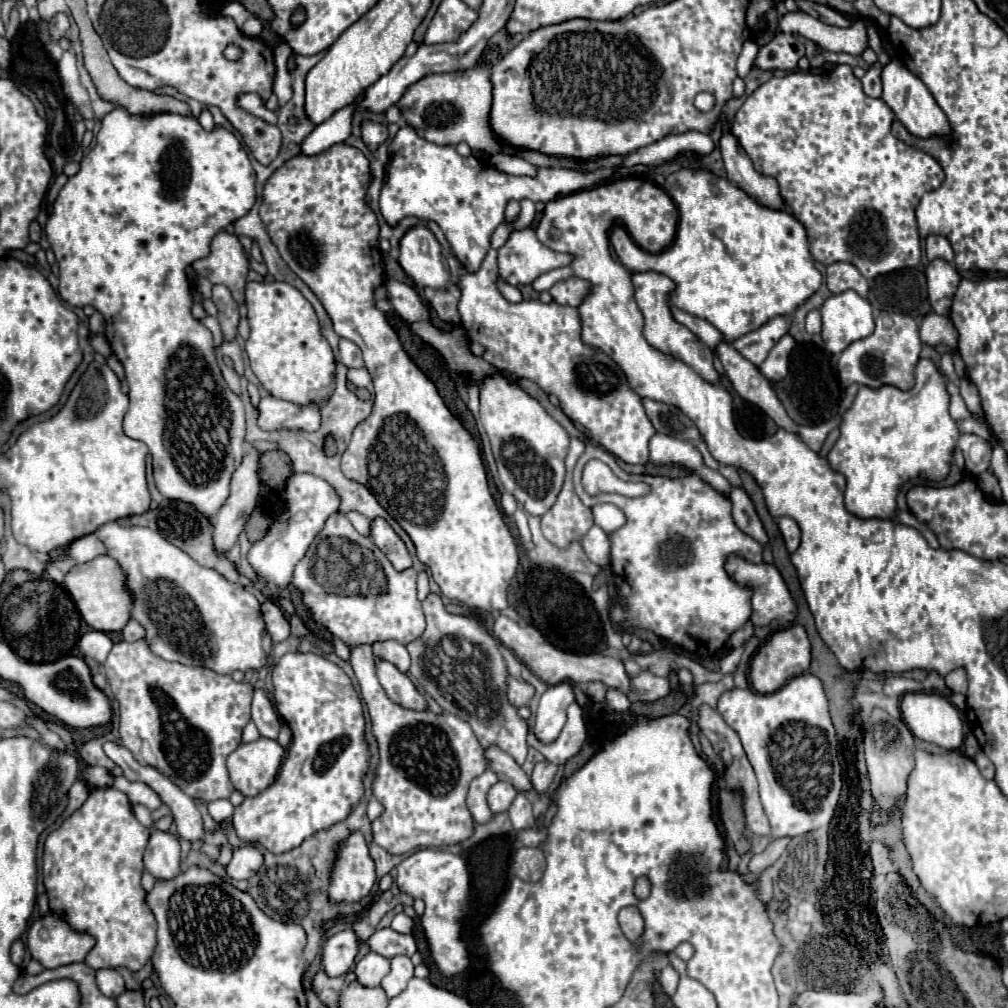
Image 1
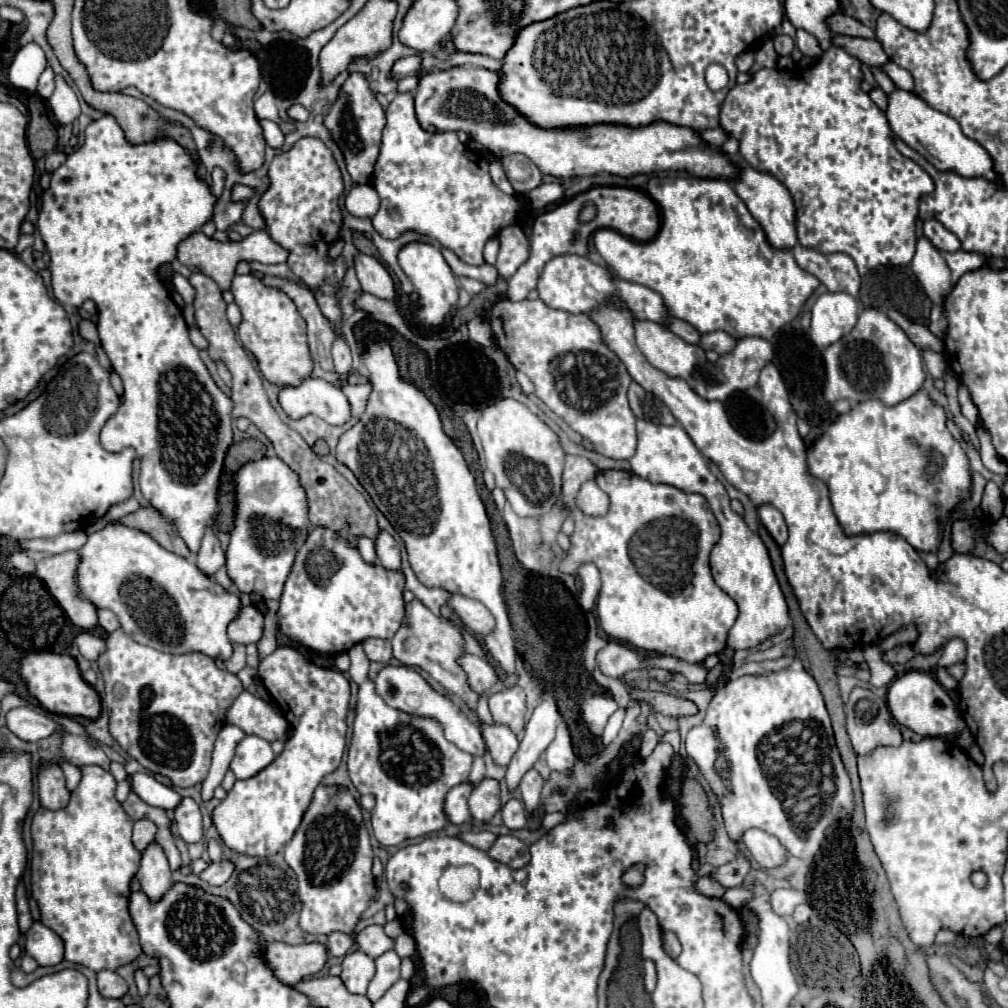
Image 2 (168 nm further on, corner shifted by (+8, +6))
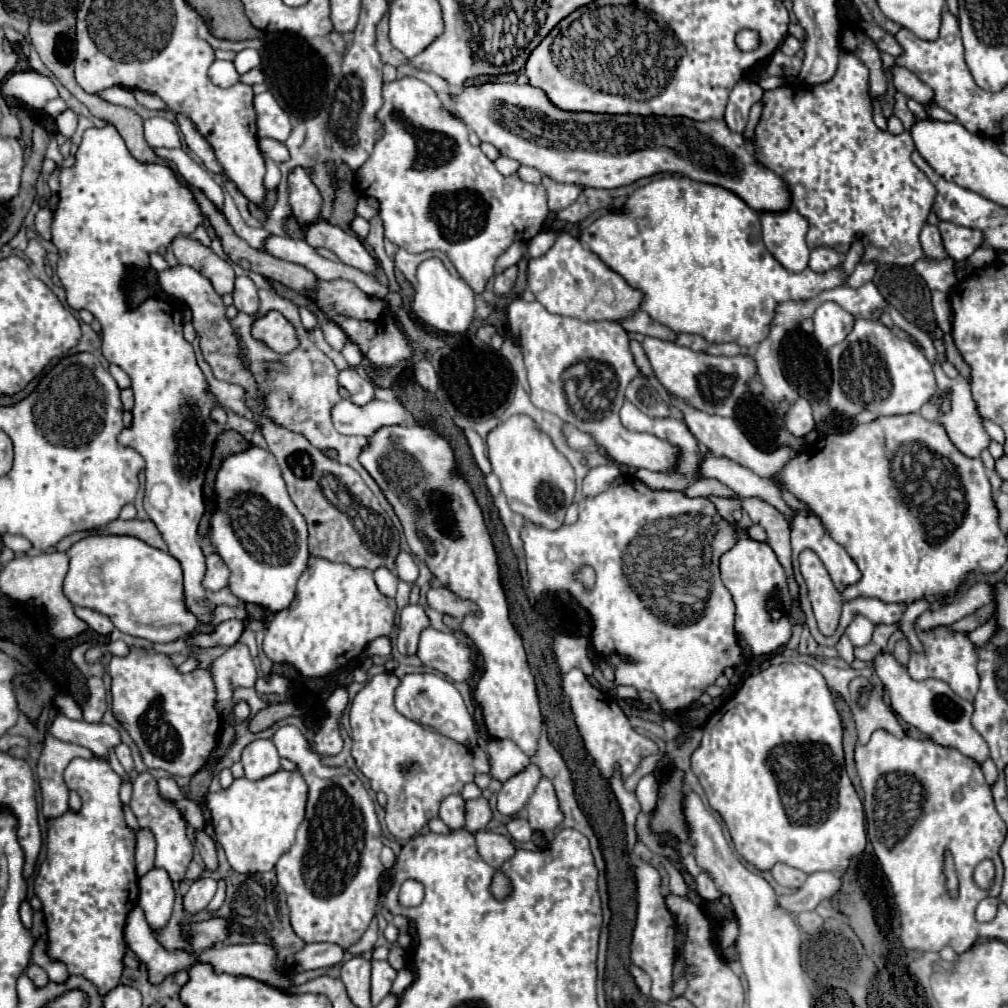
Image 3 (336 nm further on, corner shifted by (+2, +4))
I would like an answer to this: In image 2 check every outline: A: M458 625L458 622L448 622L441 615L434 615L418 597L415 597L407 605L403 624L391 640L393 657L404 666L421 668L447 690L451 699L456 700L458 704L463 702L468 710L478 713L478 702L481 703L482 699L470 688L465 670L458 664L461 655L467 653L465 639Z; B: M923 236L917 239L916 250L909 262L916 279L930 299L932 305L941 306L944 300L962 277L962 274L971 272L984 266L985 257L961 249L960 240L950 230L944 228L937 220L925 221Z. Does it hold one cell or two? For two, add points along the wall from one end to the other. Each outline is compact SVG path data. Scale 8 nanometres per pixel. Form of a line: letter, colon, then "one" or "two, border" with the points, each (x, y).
A: one
B: two, border (923, 236), (941, 249), (948, 251), (960, 249)

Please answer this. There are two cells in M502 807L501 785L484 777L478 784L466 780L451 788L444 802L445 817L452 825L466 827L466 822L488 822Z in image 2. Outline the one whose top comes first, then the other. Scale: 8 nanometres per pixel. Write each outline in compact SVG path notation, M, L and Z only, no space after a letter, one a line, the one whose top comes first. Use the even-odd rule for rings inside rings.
M484 777L476 784L468 798L469 814L473 822L488 822L494 814L498 816L502 807L501 785L494 778Z
M466 780L451 788L444 802L445 817L452 825L466 827L466 822L472 824L472 814L469 814L468 798L475 784Z

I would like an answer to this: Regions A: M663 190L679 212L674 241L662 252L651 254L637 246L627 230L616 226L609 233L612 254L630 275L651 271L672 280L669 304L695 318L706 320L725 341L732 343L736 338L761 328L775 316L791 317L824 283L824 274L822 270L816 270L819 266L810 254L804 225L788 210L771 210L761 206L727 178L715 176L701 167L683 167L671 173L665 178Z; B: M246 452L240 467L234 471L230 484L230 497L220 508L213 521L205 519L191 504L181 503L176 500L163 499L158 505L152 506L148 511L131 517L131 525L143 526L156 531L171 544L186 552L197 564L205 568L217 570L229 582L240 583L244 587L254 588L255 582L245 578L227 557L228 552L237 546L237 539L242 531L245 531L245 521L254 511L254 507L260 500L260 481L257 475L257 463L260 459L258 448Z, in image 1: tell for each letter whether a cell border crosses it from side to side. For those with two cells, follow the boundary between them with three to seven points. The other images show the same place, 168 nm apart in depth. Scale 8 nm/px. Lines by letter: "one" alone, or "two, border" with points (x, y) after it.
A: one
B: two, border (213, 521), (211, 523), (212, 547), (218, 554), (226, 555)

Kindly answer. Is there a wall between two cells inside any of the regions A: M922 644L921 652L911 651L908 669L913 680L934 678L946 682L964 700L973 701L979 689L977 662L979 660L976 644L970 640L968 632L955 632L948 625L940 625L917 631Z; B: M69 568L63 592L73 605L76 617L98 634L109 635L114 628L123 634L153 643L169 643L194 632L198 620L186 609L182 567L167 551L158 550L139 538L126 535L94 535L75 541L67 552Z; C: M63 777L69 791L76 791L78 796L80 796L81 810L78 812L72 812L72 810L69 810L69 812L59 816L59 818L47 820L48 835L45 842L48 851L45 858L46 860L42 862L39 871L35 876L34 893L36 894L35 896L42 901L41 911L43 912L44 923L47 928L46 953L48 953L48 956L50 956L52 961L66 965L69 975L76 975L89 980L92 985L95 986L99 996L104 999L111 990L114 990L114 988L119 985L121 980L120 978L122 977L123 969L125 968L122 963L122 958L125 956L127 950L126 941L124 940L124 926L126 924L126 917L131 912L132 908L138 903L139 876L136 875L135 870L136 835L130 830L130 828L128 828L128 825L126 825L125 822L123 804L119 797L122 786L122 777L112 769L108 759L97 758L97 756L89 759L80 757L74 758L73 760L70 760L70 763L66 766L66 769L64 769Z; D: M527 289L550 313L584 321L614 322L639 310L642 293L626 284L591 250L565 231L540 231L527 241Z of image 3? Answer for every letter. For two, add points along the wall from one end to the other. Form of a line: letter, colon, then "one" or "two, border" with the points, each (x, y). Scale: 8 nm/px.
A: one
B: two, border (73, 605), (89, 607), (102, 613), (115, 627)
C: one
D: two, border (557, 232), (551, 246), (542, 255), (527, 257)

